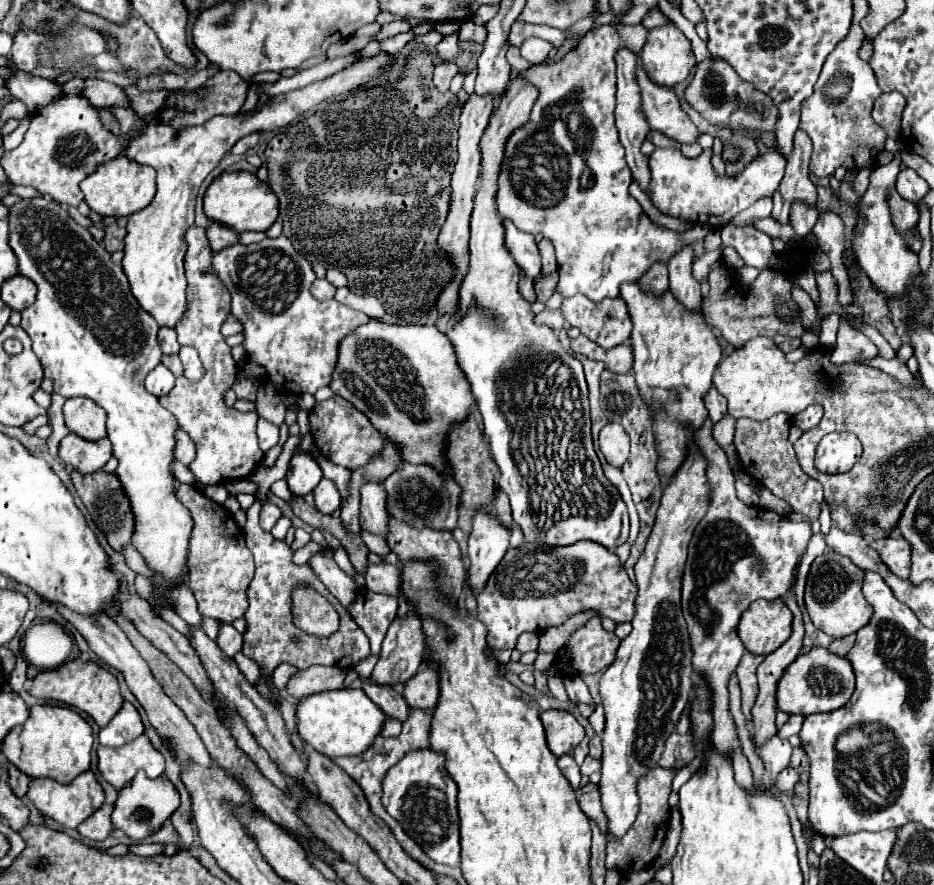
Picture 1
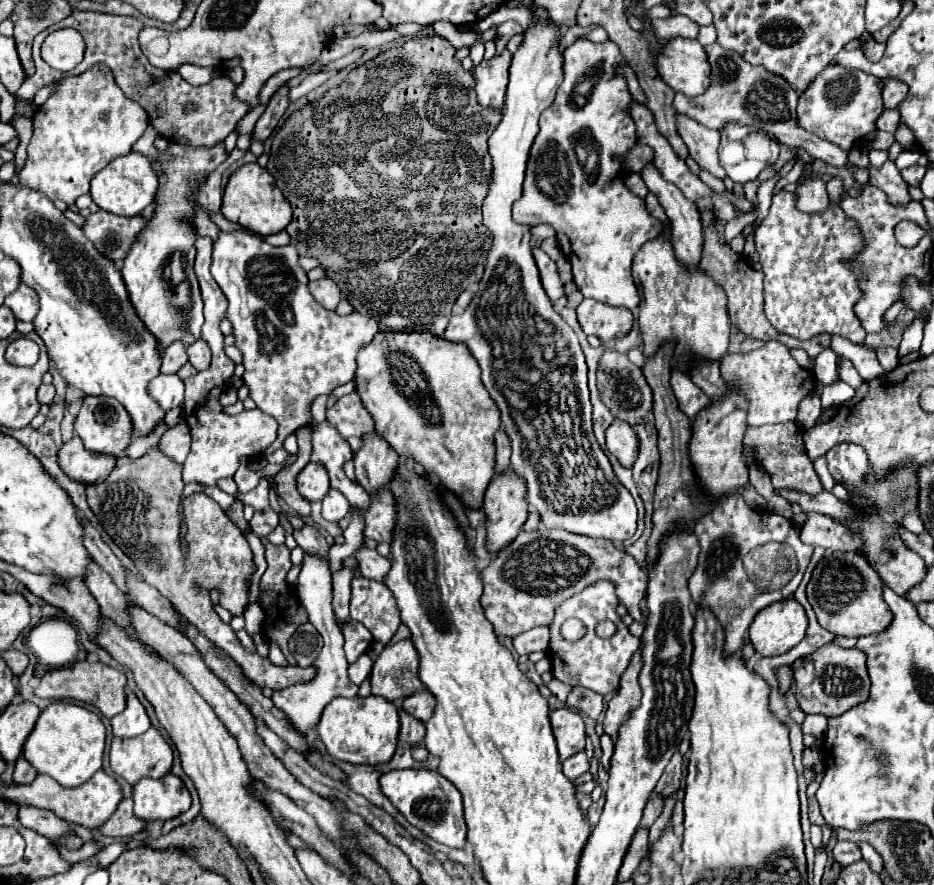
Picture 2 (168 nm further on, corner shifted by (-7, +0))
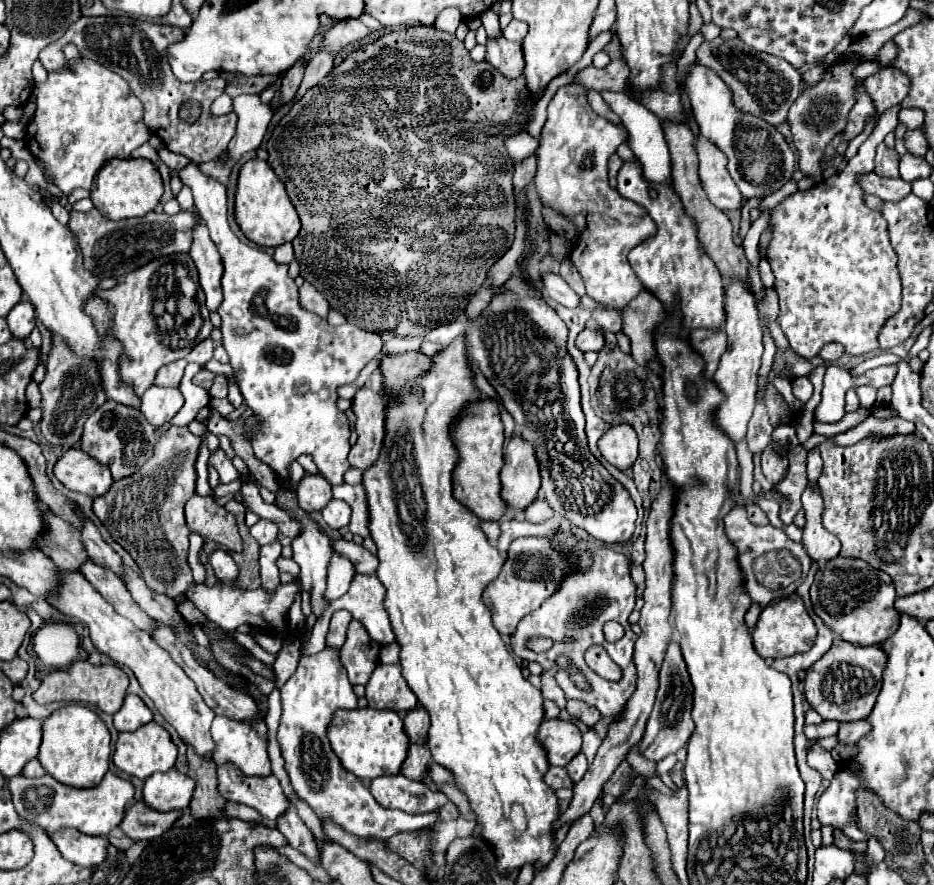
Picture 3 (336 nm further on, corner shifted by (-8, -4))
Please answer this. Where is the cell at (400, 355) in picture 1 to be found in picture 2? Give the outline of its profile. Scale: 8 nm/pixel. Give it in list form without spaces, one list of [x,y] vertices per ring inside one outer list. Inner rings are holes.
[[[378,332],[374,342],[360,350],[356,392],[376,422],[376,430],[402,456],[412,456],[432,472],[446,490],[454,492],[464,508],[482,508],[484,492],[494,476],[494,434],[500,428],[500,410],[480,380],[480,366],[462,342],[450,342],[432,332]]]

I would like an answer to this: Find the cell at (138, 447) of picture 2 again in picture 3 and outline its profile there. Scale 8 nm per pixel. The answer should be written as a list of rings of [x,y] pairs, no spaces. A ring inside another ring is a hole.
[[[187,364],[183,380],[181,380],[181,386],[179,386],[179,388],[181,388],[181,392],[183,392],[185,404],[183,404],[183,408],[181,408],[181,410],[171,418],[171,422],[167,422],[167,424],[159,426],[159,428],[157,428],[157,432],[167,432],[171,426],[187,426],[189,422],[193,422],[193,420],[195,420],[197,412],[209,404],[209,398],[211,398],[211,396],[209,396],[209,392],[207,392],[205,388],[201,388],[201,386],[195,386],[192,382],[194,375],[200,369],[201,367],[198,364]]]

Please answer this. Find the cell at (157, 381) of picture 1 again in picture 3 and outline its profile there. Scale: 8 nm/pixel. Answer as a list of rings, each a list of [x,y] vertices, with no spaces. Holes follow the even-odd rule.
[[[153,386],[141,396],[141,412],[149,424],[161,426],[169,422],[183,406],[183,394],[175,386]]]

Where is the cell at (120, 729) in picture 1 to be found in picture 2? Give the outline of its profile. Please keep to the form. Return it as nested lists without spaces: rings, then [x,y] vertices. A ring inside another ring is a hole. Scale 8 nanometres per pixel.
[[[128,690],[124,712],[116,714],[110,722],[112,722],[112,732],[118,738],[134,738],[150,728],[150,718],[132,690]]]

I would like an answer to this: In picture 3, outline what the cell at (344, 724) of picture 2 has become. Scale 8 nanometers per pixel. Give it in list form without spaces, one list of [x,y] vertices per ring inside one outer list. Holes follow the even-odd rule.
[[[337,710],[327,730],[333,752],[345,766],[361,780],[373,780],[377,776],[399,774],[399,768],[407,756],[409,738],[403,728],[403,720],[395,710]]]

